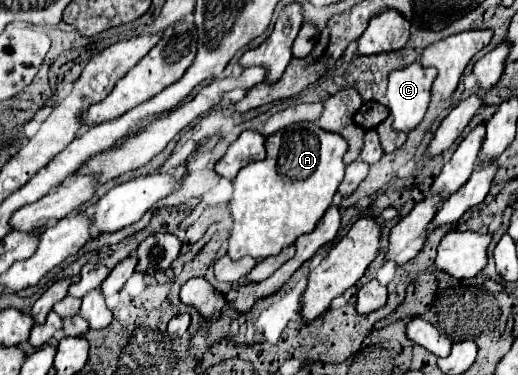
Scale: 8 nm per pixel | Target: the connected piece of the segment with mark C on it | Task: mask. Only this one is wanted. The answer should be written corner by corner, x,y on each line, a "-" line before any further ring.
420,62
390,74
384,104
394,120
392,128
396,132
410,132
422,122
430,102
430,88
434,78
436,70
424,68

